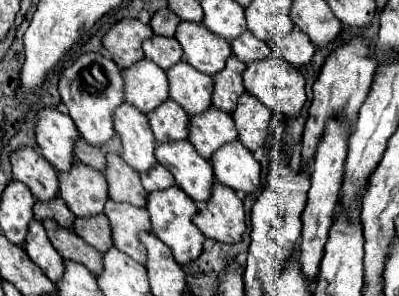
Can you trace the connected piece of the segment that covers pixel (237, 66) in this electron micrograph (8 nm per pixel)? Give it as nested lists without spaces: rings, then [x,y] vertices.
[[[228,57],[224,71],[216,73],[214,79],[214,89],[212,89],[212,105],[218,107],[220,111],[232,113],[236,107],[236,101],[240,93],[244,93],[244,83],[242,83],[242,71],[246,65],[236,57]]]

